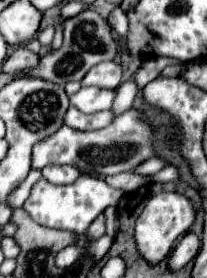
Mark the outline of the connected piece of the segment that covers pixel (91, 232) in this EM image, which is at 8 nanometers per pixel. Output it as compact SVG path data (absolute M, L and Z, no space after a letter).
M100 214L100 216L92 222L92 226L88 228L88 236L98 238L98 236L104 236L104 234L106 234L106 216Z

